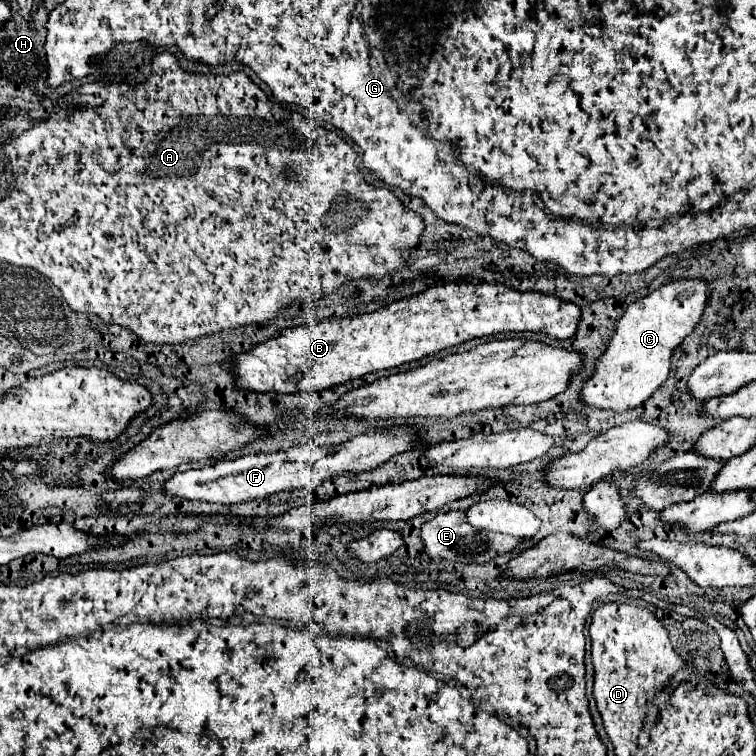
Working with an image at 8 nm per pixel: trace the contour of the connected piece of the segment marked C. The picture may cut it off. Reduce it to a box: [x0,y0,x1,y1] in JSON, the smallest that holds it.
[580,279,708,413]

